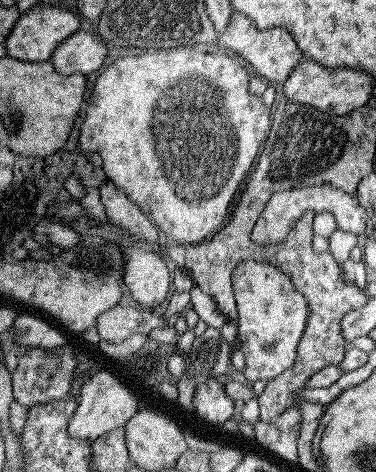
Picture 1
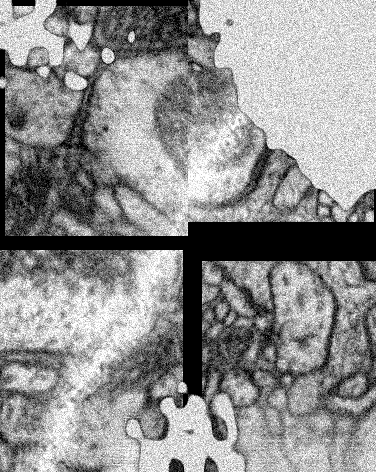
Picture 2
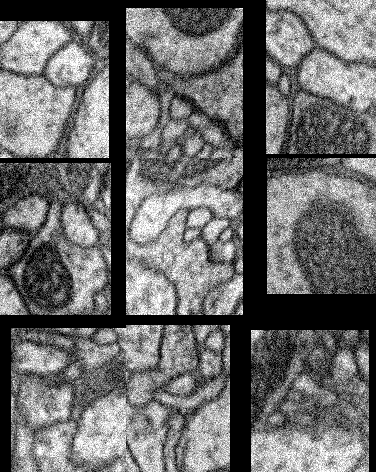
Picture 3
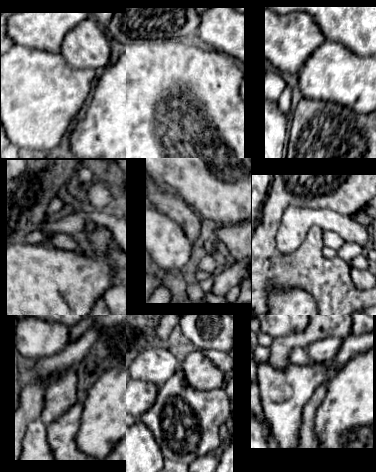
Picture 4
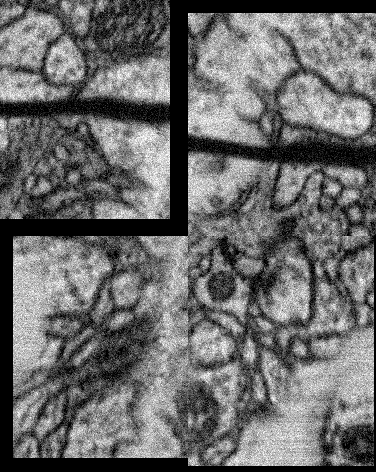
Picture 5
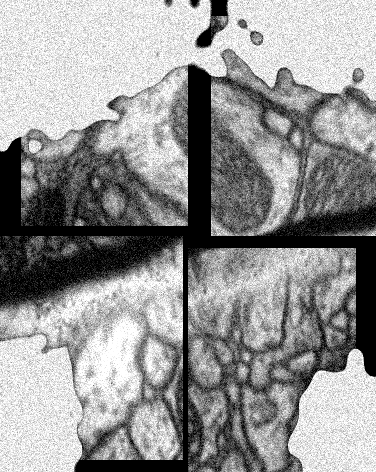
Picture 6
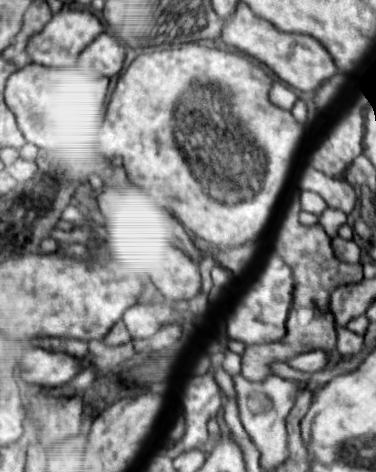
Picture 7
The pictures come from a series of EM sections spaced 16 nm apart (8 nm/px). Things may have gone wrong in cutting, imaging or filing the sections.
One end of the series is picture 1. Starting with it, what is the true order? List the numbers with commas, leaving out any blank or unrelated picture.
1, 2, 3, 7, 6, 4, 5

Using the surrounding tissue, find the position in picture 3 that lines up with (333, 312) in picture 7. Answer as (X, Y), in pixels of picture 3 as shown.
(193, 331)

